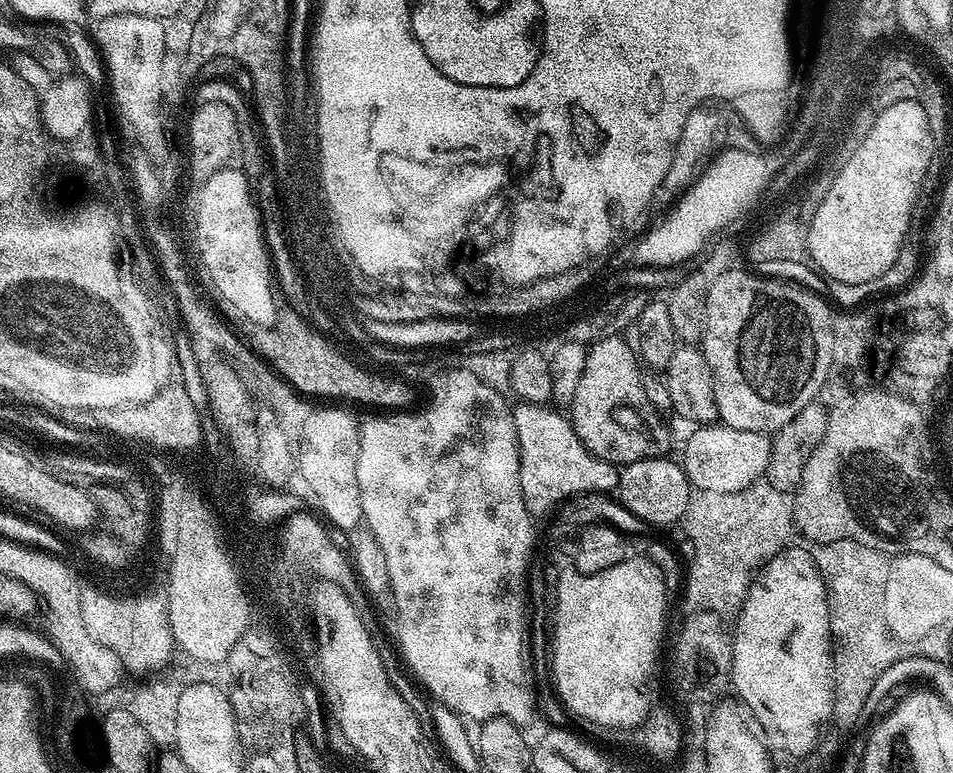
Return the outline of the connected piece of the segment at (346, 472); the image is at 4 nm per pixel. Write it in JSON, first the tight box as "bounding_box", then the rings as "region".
{"bounding_box":[298,408,363,529],"region":[[[320,408],[305,415],[305,424],[301,430],[298,471],[302,480],[308,483],[310,491],[316,495],[320,508],[324,511],[323,519],[329,525],[337,524],[340,528],[355,529],[363,521],[362,494],[358,490],[358,450],[360,449],[360,424],[344,408]]]}

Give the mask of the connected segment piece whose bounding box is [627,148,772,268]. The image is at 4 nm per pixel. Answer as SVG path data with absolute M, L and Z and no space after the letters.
M730 148L719 153L716 161L705 167L696 183L684 193L677 202L677 210L672 220L664 224L660 232L653 233L649 240L637 239L628 249L627 260L635 264L641 264L643 268L665 268L675 264L688 264L691 256L696 252L696 242L708 240L719 228L724 228L764 187L772 176L772 164L764 156L759 156L755 150L742 150Z

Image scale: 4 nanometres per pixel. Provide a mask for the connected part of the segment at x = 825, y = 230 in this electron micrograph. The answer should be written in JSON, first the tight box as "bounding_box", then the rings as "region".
{"bounding_box":[807,100,933,283],"region":[[[906,100],[882,110],[873,128],[859,139],[850,160],[837,172],[811,220],[807,221],[808,255],[811,263],[816,263],[828,275],[829,281],[866,283],[877,280],[894,266],[900,247],[907,240],[904,228],[913,227],[912,196],[916,196],[916,184],[921,184],[920,176],[927,180],[933,167],[932,128],[924,106],[916,100]]]}

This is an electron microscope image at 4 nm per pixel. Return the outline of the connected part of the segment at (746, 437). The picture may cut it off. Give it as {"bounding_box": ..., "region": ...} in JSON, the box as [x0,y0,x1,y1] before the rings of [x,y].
{"bounding_box":[680,424,772,493],"region":[[[725,424],[701,425],[692,432],[684,446],[680,465],[693,489],[710,493],[738,493],[740,489],[757,483],[767,473],[772,453],[771,437],[767,433],[734,430]]]}

